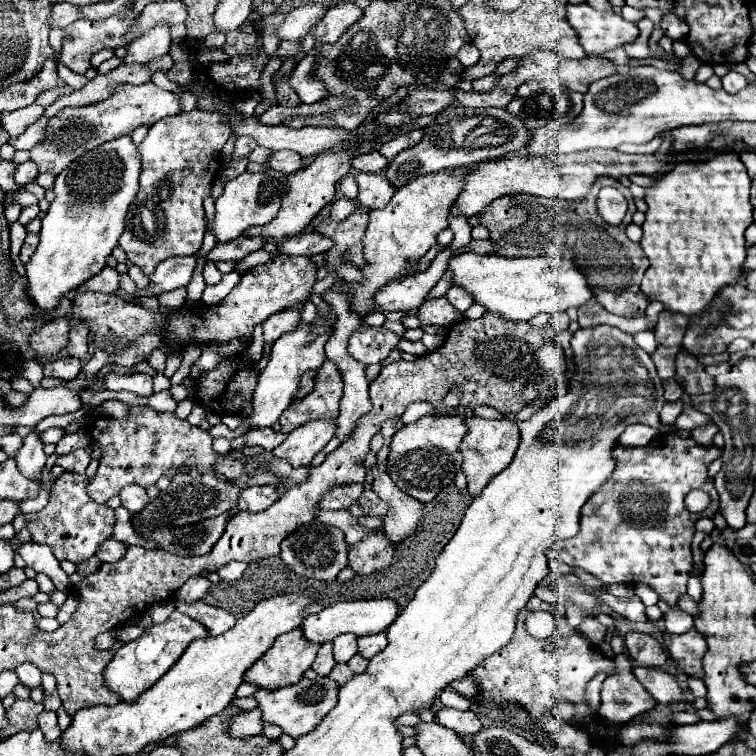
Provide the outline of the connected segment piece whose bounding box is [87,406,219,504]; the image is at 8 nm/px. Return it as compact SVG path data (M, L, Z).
M133 406L129 408L129 412L131 418L125 422L111 418L97 418L89 422L89 434L93 442L101 444L105 450L103 458L99 460L97 474L87 486L87 492L93 500L103 504L111 496L117 496L121 488L131 484L149 488L157 484L161 476L175 476L189 456L197 458L197 466L195 470L191 470L191 474L197 476L213 472L211 468L219 456L213 452L213 438L205 430L193 428L185 420L177 420L171 412L155 412L147 406Z

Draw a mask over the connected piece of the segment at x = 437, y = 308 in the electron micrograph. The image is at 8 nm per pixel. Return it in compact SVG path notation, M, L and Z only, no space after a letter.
M435 298L426 300L418 310L418 318L422 326L449 326L463 318L449 302L447 298Z

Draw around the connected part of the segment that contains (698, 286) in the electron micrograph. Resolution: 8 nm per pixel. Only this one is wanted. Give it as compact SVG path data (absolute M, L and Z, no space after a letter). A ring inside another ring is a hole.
M733 152L717 154L701 164L677 164L647 188L649 210L641 248L651 266L643 276L641 290L649 302L659 301L665 309L693 320L707 312L721 288L749 278L743 268L745 230L753 216L749 188L747 168Z

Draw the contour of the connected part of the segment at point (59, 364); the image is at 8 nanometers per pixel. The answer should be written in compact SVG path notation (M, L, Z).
M61 356L61 358L55 358L45 364L45 376L55 376L61 380L73 380L79 372L81 372L79 360L69 358L69 356L65 356L65 358Z

